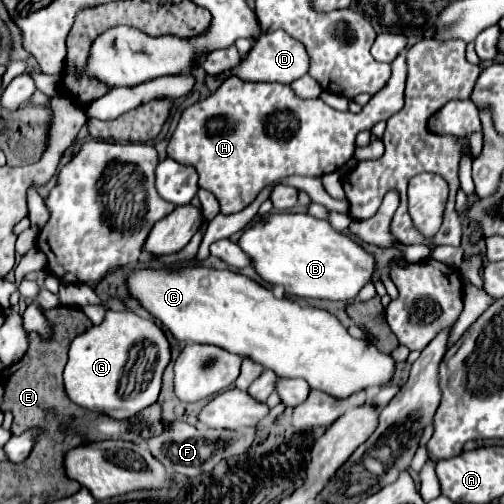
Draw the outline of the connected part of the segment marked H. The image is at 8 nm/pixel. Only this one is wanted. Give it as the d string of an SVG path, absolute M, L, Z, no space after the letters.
M400 53L392 61L392 75L388 85L380 93L372 95L362 113L342 113L326 105L322 99L300 99L296 93L282 83L250 83L240 77L228 77L222 85L206 99L194 103L182 111L176 131L168 143L168 157L180 165L194 167L198 173L198 187L210 191L224 215L238 213L248 207L258 193L284 177L290 175L308 175L322 177L340 169L354 153L354 139L358 131L372 129L378 121L386 121L404 107L404 81L406 81L406 53Z

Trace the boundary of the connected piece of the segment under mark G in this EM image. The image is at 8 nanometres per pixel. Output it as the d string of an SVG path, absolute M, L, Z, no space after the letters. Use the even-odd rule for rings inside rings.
M108 311L106 319L100 325L90 327L88 331L80 333L70 345L70 359L64 369L64 385L68 397L90 411L110 415L114 419L128 419L142 411L144 407L156 403L160 389L162 389L162 373L170 363L170 343L164 331L152 323L150 319L142 319L134 313L116 313ZM138 341L150 341L158 347L158 361L156 361L156 385L148 385L136 399L120 395L120 379L124 373L124 365L128 361L128 351Z

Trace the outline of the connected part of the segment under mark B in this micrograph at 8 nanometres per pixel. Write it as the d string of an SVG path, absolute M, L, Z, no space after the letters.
M272 213L268 219L256 219L240 237L238 245L252 257L258 275L272 283L282 285L288 295L330 299L330 301L352 301L366 283L374 283L376 259L350 235L344 235L324 219L316 219L308 213Z

